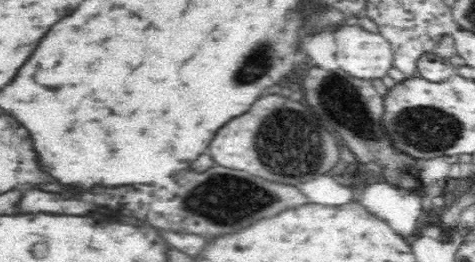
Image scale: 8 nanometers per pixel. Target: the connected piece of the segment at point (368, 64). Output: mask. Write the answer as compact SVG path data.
M343 26L335 35L337 61L355 79L373 81L387 77L394 66L394 49L380 34L358 26Z

